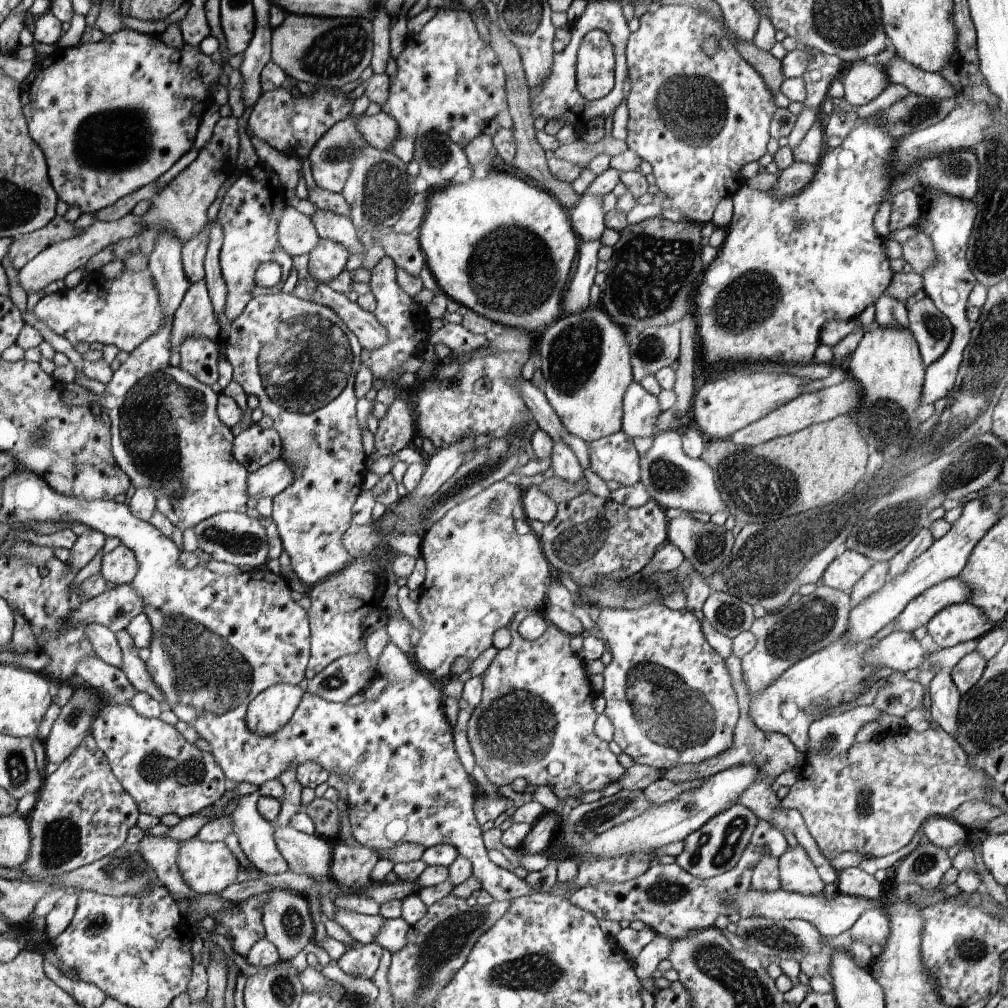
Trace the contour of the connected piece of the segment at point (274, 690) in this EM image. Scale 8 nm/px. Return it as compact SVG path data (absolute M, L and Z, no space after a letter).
M279 683L255 697L247 709L247 726L258 735L280 732L299 709L307 694L299 685Z

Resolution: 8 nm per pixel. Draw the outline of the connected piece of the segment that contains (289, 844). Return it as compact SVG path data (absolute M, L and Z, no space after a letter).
M276 822L270 824L275 830L278 851L288 864L289 871L298 875L331 878L333 849L324 837L299 832L289 825L280 828Z

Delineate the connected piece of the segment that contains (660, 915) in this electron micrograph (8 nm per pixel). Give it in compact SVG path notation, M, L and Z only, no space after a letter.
M758 817L757 826L755 827L751 842L744 850L743 856L734 868L722 875L701 880L692 874L686 873L677 863L670 865L661 865L656 862L652 864L650 869L642 876L635 878L631 881L624 883L599 883L595 886L586 886L579 889L572 894L570 900L571 904L584 911L590 912L594 917L599 920L611 920L621 922L627 920L630 923L639 920L643 922L646 927L652 928L658 935L663 935L668 939L680 939L686 937L691 931L706 929L713 927L716 918L720 915L734 919L738 916L735 907L728 907L721 904L721 898L730 893L743 893L751 886L751 877L753 876L753 869L756 867L758 860L763 856L772 856L773 858L780 859L780 856L787 852L789 845L786 838L780 831L777 830L771 823Z

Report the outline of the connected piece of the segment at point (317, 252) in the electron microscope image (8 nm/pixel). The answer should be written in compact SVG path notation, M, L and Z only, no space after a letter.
M320 239L309 255L307 267L310 274L316 281L326 283L344 270L350 254L340 244Z

